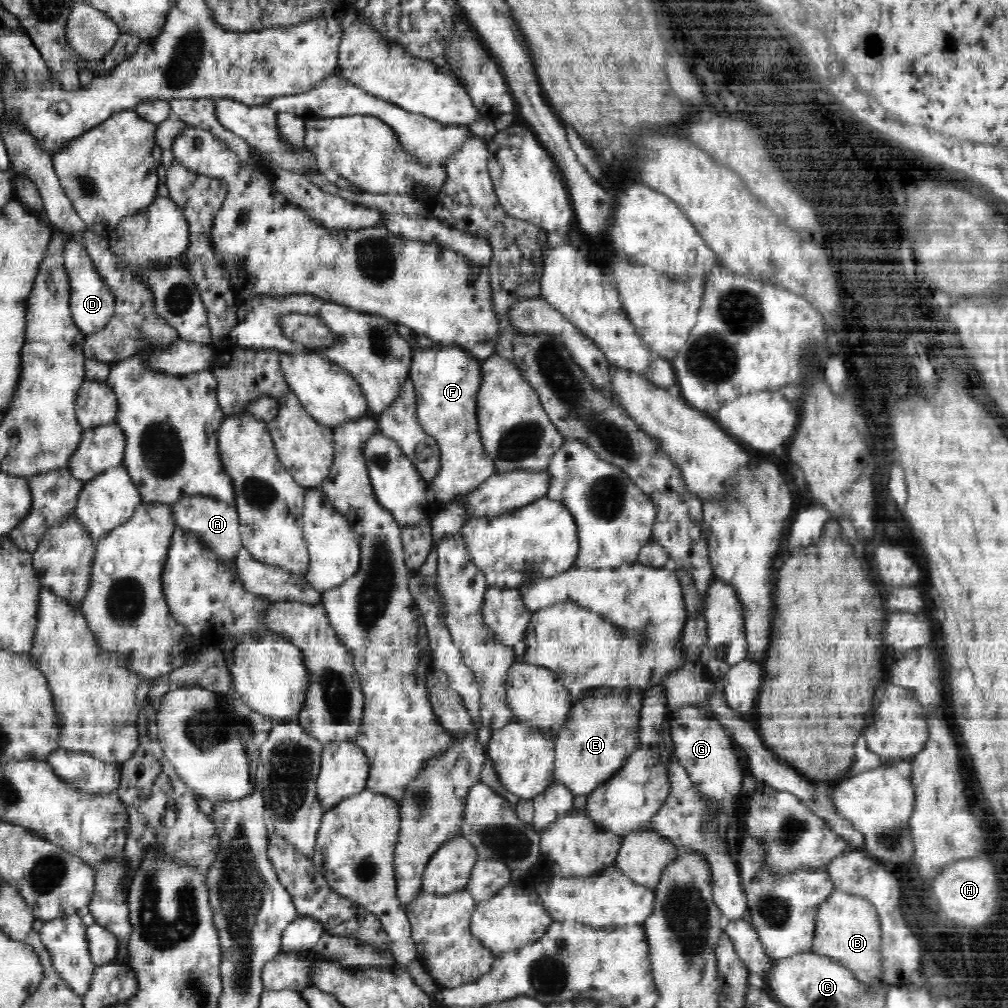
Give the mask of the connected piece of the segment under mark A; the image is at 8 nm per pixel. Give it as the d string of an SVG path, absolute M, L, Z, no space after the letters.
M189 495L178 503L172 503L171 509L178 527L198 536L205 547L208 547L223 563L229 565L229 570L236 571L234 565L238 550L242 547L242 533L239 531L240 521L235 506L204 496Z

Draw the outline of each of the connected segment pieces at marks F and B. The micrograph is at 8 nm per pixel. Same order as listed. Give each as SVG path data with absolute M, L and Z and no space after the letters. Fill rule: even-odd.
M434 345L430 349L414 349L410 377L415 383L416 411L420 427L440 448L440 468L436 477L427 484L427 498L432 501L448 502L472 493L496 472L494 463L484 453L480 432L477 428L477 392L481 385L481 362L461 350L460 347Z
M834 888L828 899L817 909L815 936L811 951L828 956L848 968L859 981L884 979L881 959L880 918L868 899L839 892Z

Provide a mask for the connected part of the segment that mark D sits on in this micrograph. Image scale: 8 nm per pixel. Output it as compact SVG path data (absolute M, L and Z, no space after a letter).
M78 239L66 241L64 245L65 269L69 278L69 301L73 323L84 335L102 330L115 311L115 298L104 279L91 261L88 251Z

